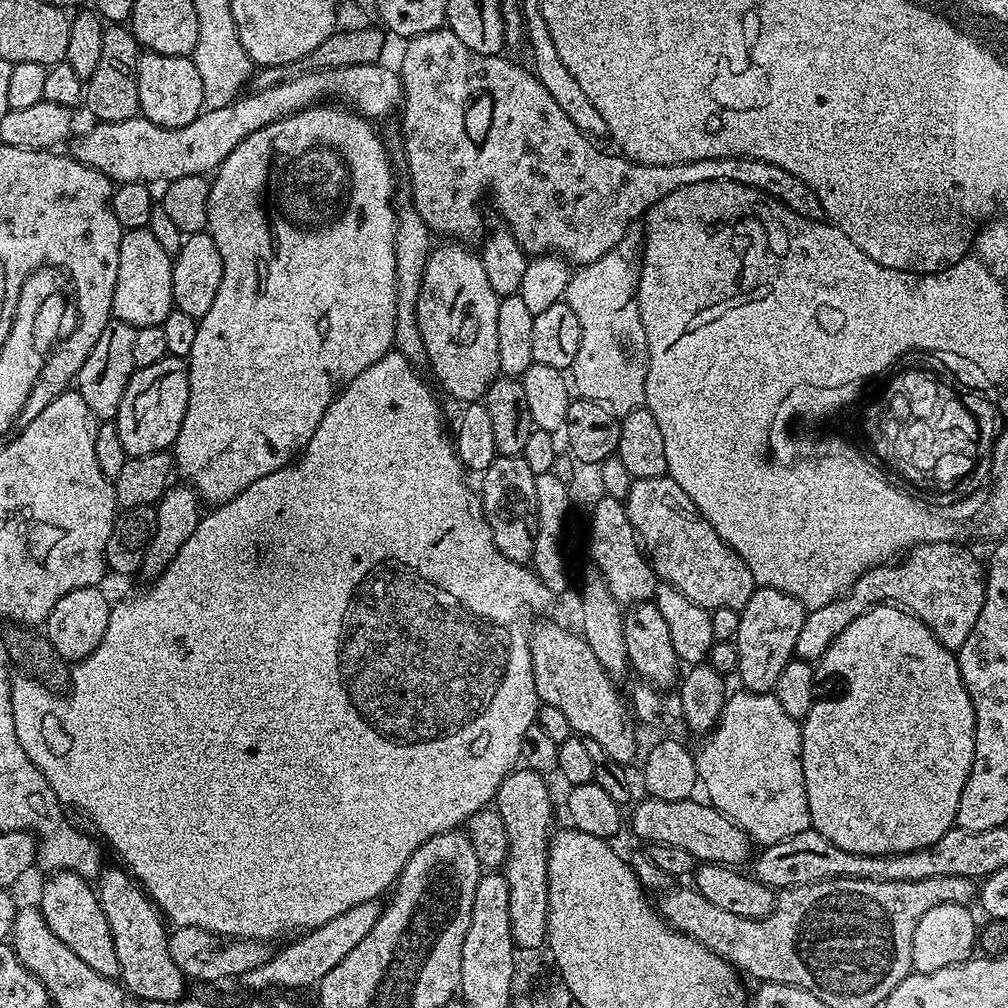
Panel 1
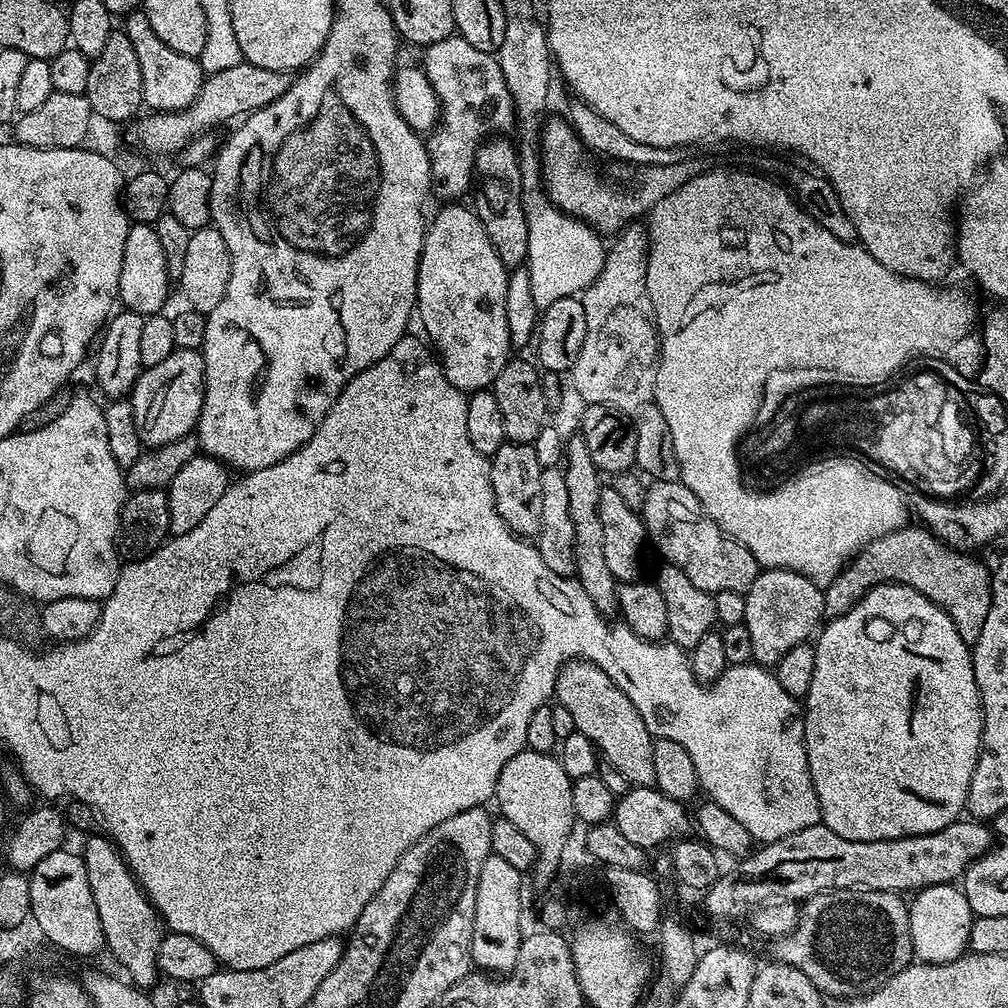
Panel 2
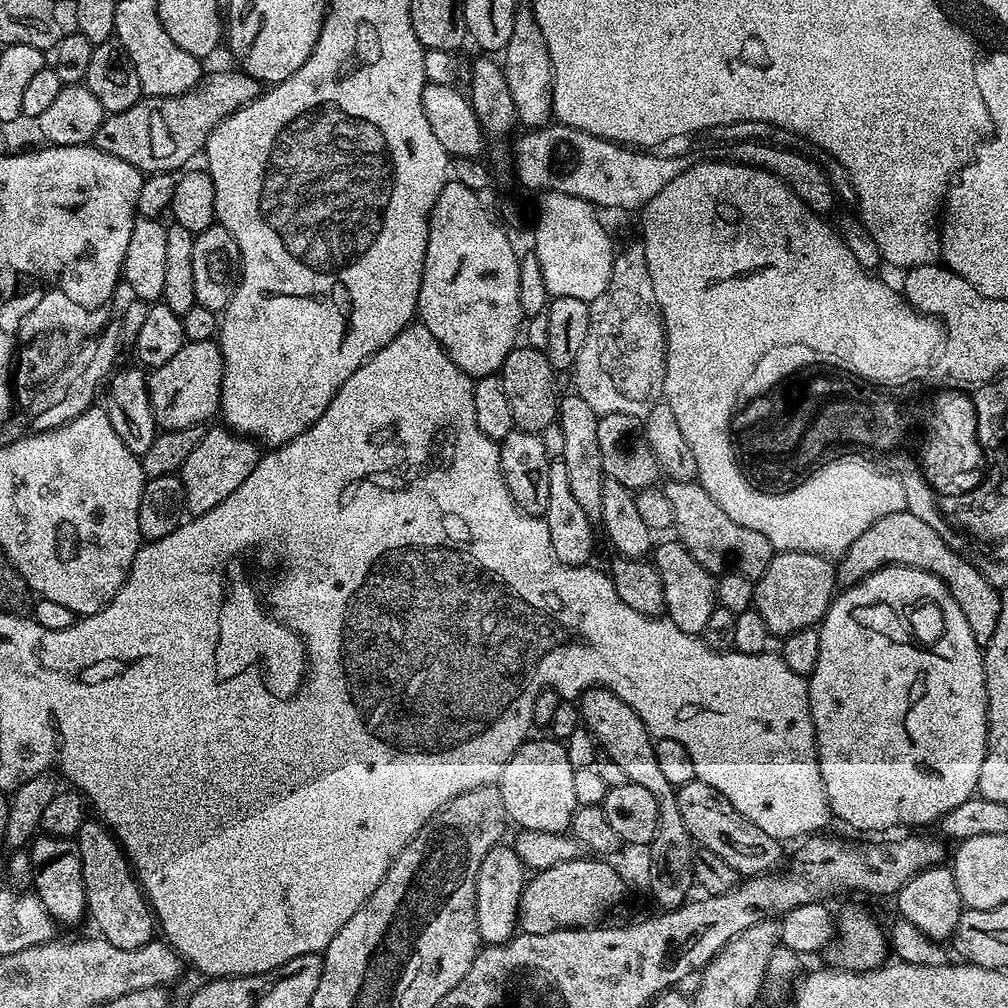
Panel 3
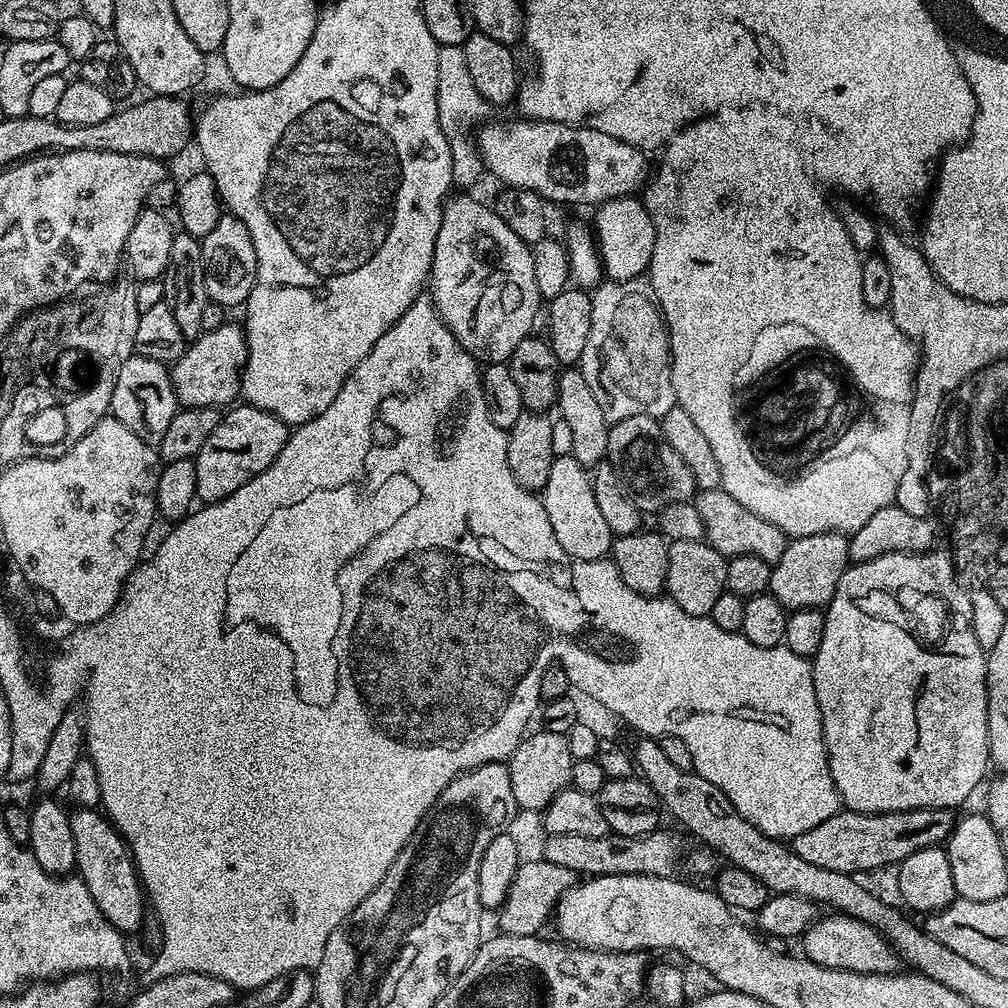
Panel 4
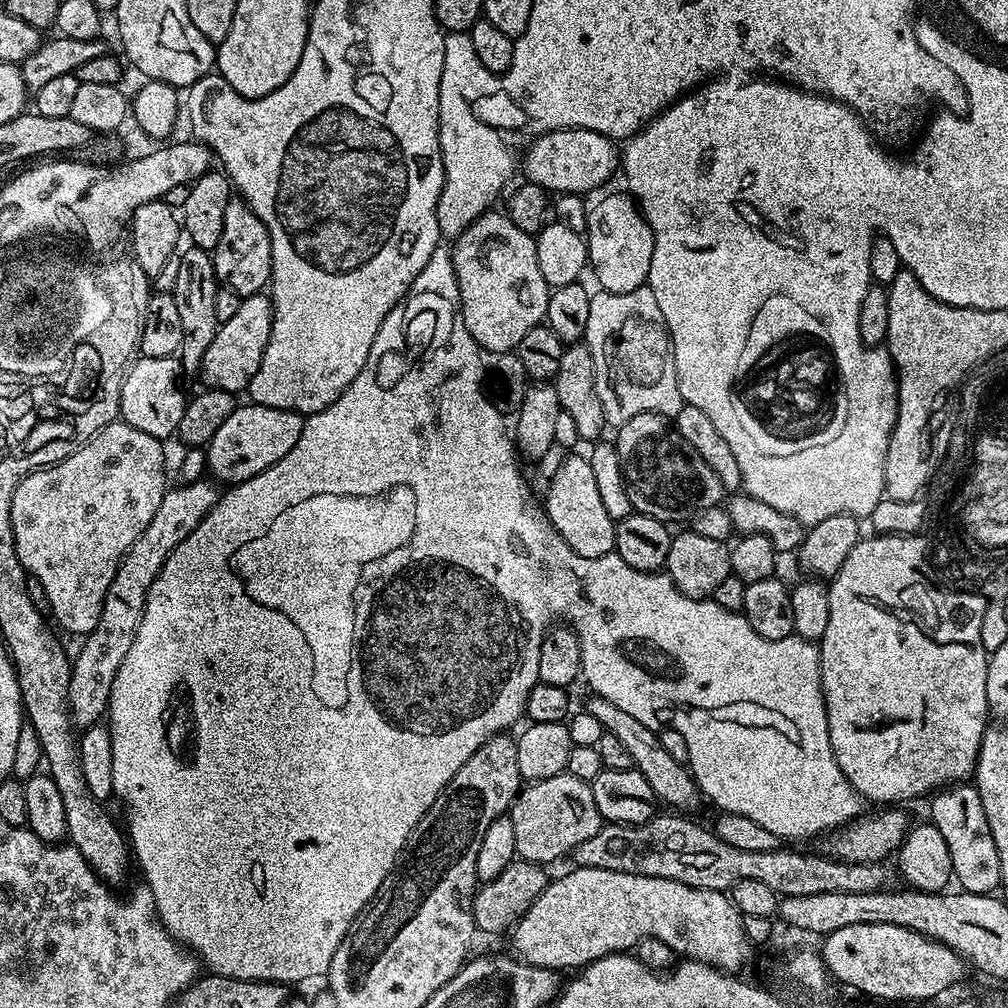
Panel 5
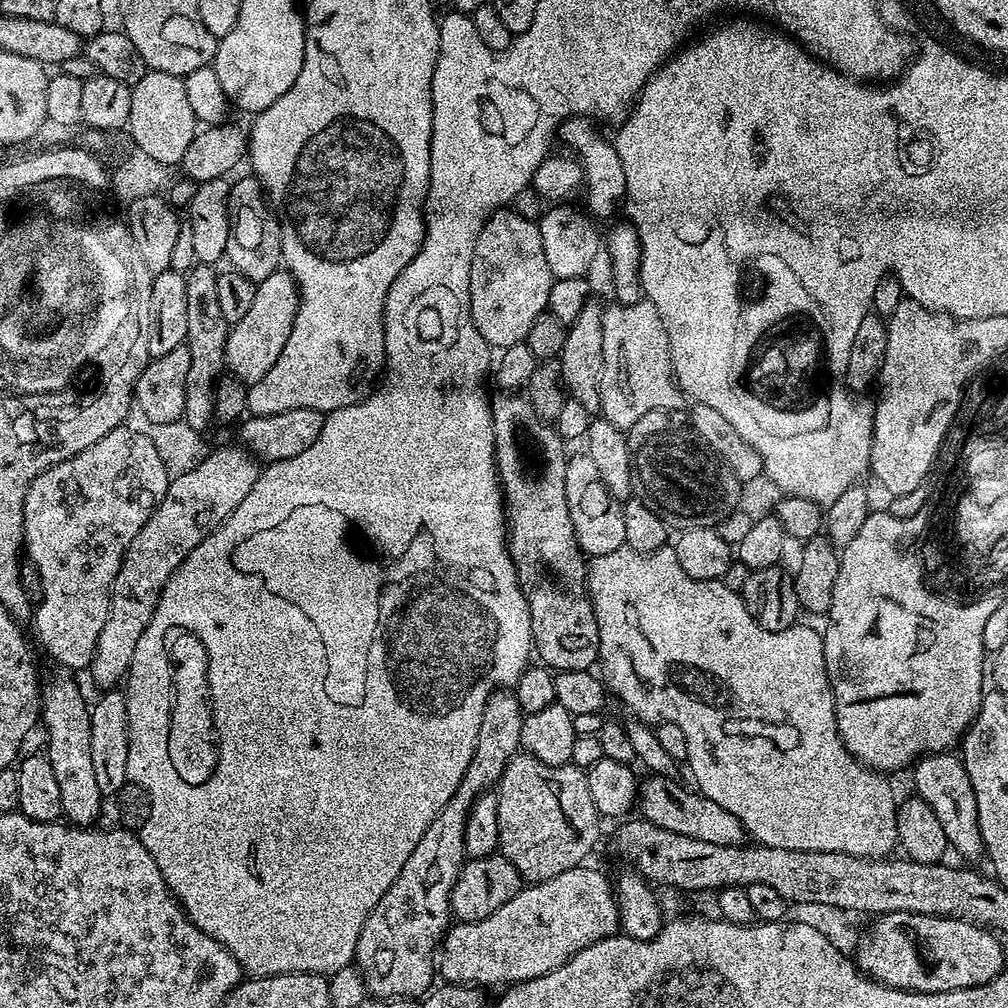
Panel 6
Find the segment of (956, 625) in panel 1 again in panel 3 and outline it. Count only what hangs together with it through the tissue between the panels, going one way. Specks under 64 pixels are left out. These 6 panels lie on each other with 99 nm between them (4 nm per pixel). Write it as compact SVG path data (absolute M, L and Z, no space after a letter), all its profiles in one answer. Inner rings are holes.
M906 509L896 514L888 514L871 524L870 528L856 538L839 557L836 580L841 587L856 585L862 578L868 577L880 567L906 565L921 572L938 577L947 586L948 595L960 606L974 638L981 646L988 644L997 626L1001 614L1001 600L997 587L982 577L965 555L954 549L933 530L929 524L921 521ZM996 588L996 589L995 589Z

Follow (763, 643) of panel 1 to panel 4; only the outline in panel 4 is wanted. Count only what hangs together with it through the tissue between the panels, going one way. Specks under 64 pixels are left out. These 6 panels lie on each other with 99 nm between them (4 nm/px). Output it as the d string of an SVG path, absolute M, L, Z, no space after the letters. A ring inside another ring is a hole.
M823 532L789 539L782 558L772 565L768 591L789 610L798 608L823 609L834 598L842 574L850 566L849 537L843 532Z

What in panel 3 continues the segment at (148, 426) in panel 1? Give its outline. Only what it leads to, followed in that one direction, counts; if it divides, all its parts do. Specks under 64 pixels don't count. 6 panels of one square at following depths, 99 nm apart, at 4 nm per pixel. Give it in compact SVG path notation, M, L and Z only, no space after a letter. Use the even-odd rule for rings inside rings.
M215 339L206 342L194 342L189 340L170 358L170 362L162 362L162 366L151 369L147 373L148 397L150 406L154 410L154 418L157 425L164 430L178 430L195 424L207 425L208 419L214 417L220 411L220 391L222 390L222 378L224 377L224 359L220 353L219 343Z

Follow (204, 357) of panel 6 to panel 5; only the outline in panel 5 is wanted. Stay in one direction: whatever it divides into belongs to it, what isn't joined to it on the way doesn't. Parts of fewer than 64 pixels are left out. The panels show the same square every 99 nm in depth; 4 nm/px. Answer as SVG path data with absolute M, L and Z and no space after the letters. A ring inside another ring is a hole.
M188 246L188 249L179 253L178 282L174 282L172 297L178 302L178 315L182 322L182 342L178 359L180 367L185 373L199 373L200 363L214 342L214 334L218 327L218 321L214 314L214 298L218 281L216 271L212 265L212 257L205 249L195 246ZM188 371L188 372L187 372Z

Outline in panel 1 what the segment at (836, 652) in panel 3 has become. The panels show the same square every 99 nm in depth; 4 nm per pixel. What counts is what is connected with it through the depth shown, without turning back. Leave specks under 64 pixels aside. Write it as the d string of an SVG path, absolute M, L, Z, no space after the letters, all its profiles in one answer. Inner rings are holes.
M895 603L876 604L860 618L855 618L842 634L830 642L829 648L819 658L819 675L841 680L844 683L844 693L841 696L828 696L825 700L824 697L818 698L812 703L808 717L802 721L802 774L806 782L806 802L810 806L812 827L830 838L834 846L842 846L842 850L867 856L902 854L938 842L938 838L942 838L942 834L949 832L955 825L958 798L962 798L962 786L966 786L966 778L970 774L976 737L976 711L970 702L970 694L964 685L956 658L957 653L947 649L915 614Z

